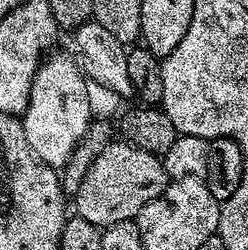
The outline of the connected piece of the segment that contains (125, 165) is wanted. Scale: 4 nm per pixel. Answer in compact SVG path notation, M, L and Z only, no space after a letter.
M112 142L97 154L85 178L79 183L79 189L73 193L73 200L75 200L73 212L74 215L85 218L85 222L93 222L93 226L102 229L113 226L117 222L135 220L146 204L153 202L153 198L157 198L167 189L168 183L169 177L160 157L126 142Z

